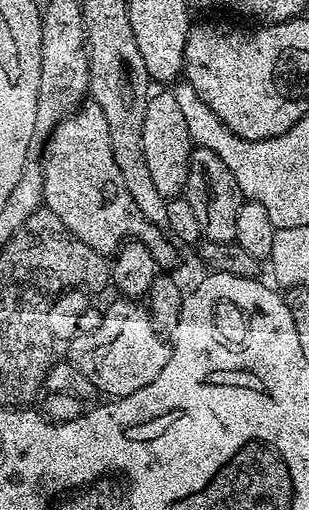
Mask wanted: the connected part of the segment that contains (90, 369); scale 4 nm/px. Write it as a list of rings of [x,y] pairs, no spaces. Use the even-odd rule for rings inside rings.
[[[117,301],[100,314],[97,324],[75,334],[68,342],[70,365],[92,380],[99,395],[110,394],[106,396],[114,400],[127,398],[132,392],[140,392],[140,388],[152,384],[152,380],[164,372],[164,364],[168,364],[171,351],[168,342],[166,346],[162,339],[165,337],[152,324],[149,309],[141,301]]]

